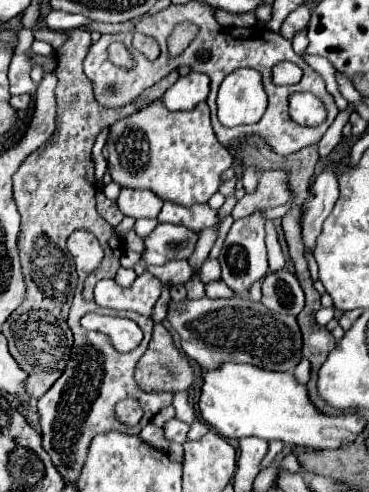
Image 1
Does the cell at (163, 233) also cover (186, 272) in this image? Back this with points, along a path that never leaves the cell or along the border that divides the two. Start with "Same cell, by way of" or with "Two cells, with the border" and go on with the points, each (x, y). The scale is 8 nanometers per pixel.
Two cells, with the border (145, 264), (148, 264), (148, 266), (162, 266), (170, 261), (187, 259)

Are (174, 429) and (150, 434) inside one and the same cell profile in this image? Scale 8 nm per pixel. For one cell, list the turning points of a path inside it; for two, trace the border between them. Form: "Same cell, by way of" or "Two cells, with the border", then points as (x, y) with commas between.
Two cells, with the border (163, 427), (163, 437), (166, 438), (168, 442), (171, 443)

